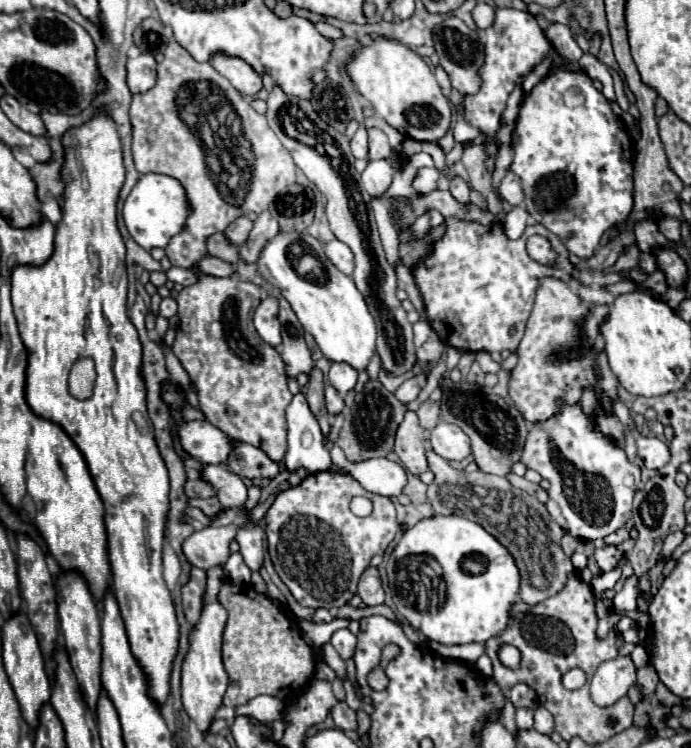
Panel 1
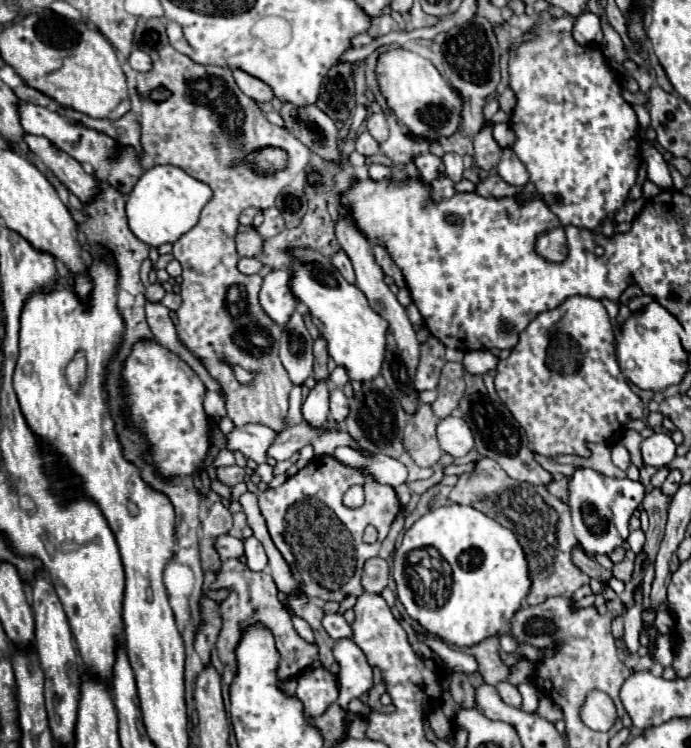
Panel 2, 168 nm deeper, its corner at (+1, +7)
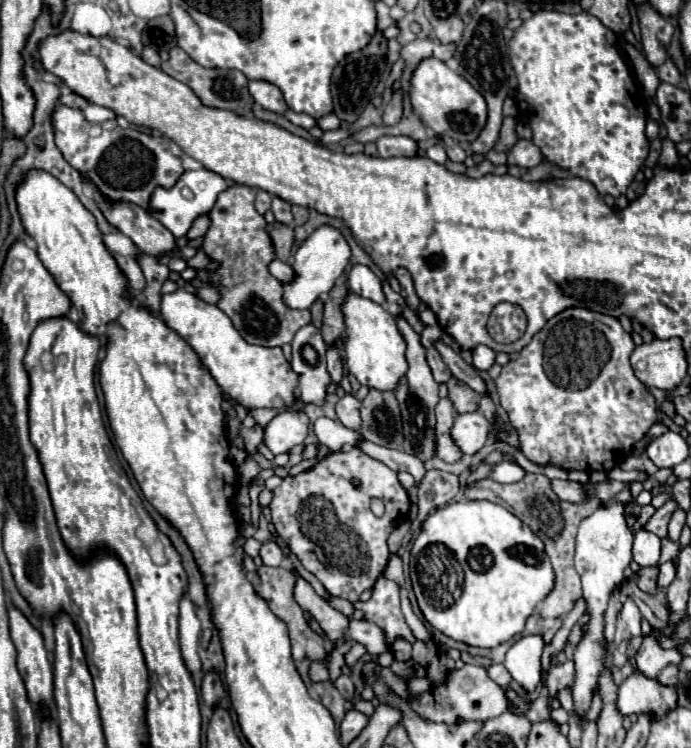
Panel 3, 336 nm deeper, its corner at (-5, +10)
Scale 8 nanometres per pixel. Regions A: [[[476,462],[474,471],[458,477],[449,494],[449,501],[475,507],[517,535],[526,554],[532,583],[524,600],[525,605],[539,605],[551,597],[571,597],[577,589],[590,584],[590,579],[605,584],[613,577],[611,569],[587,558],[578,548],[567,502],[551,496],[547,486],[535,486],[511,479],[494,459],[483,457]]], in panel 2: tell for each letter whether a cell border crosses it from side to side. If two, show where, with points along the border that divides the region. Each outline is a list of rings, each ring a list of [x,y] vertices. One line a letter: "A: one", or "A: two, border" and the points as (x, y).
A: two, border (577, 547), (571, 552), (571, 560), (591, 578)

